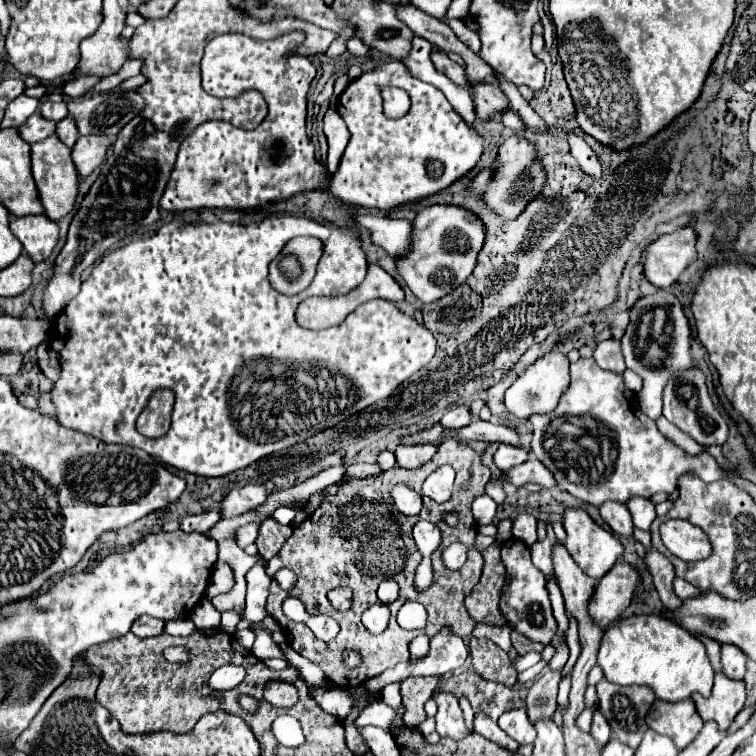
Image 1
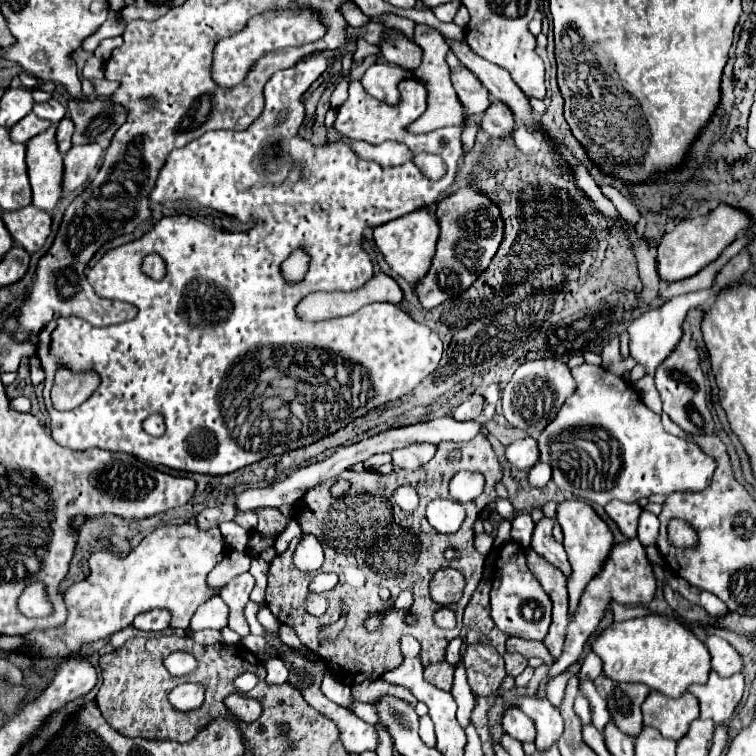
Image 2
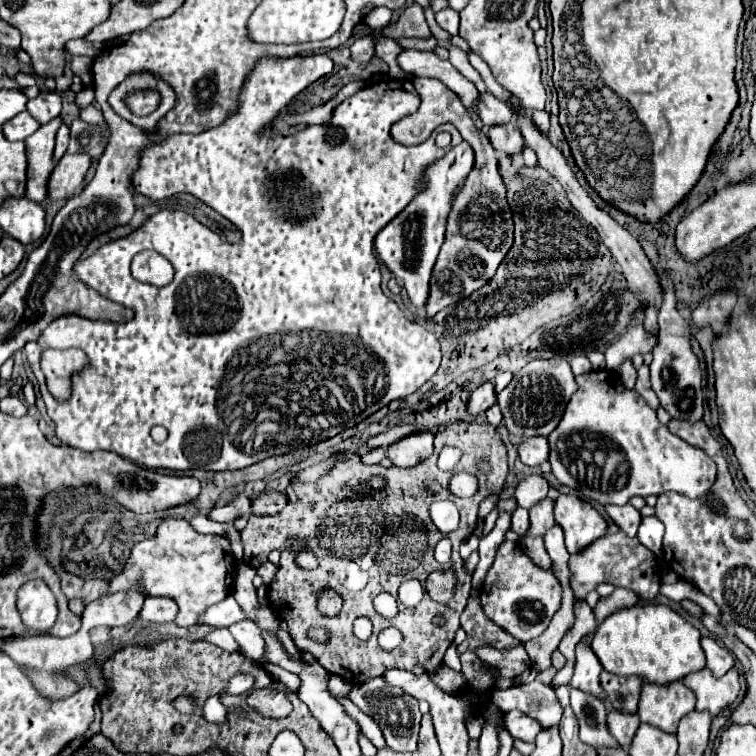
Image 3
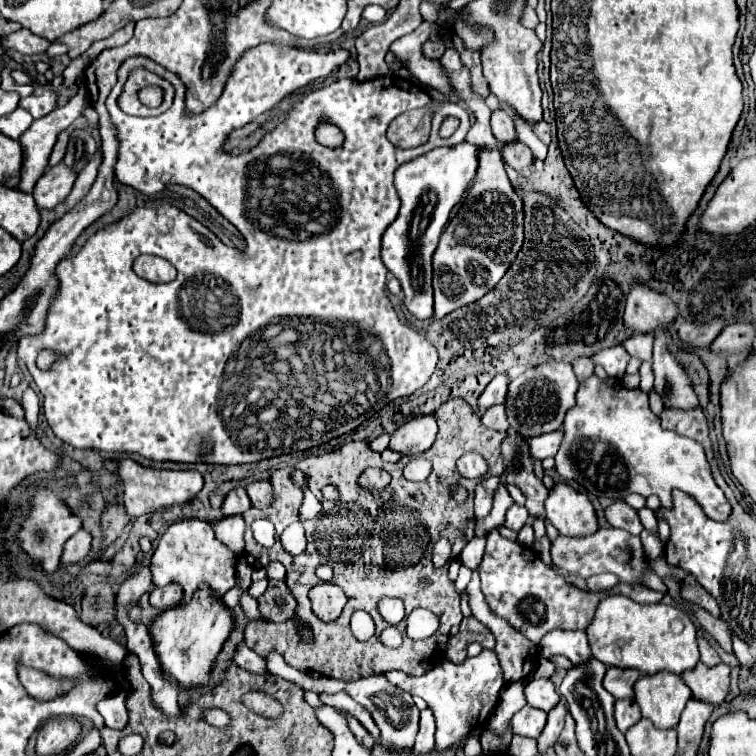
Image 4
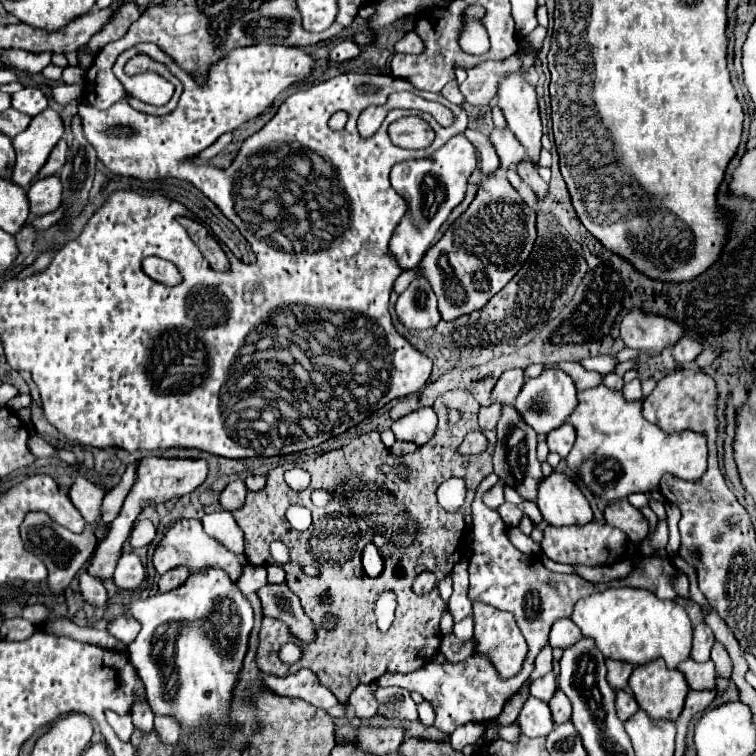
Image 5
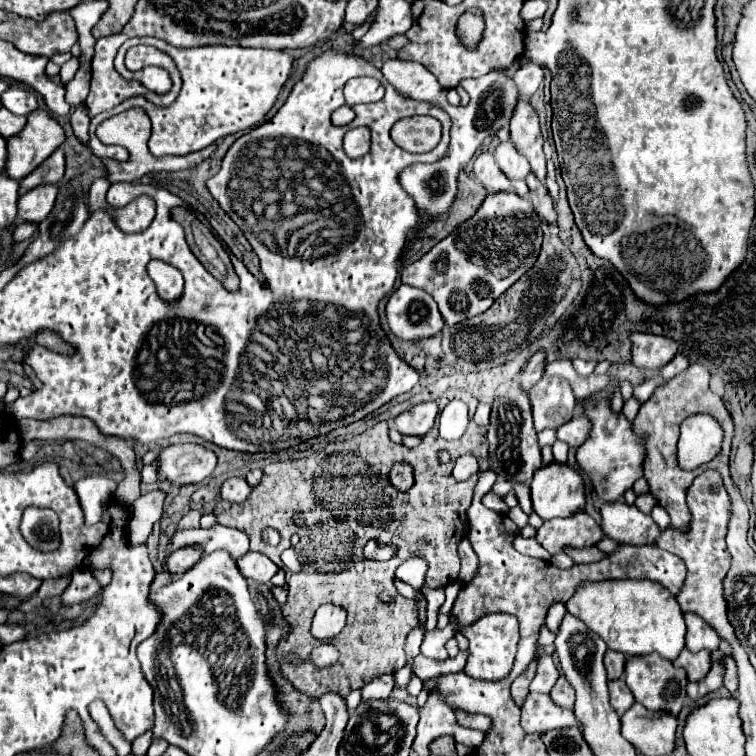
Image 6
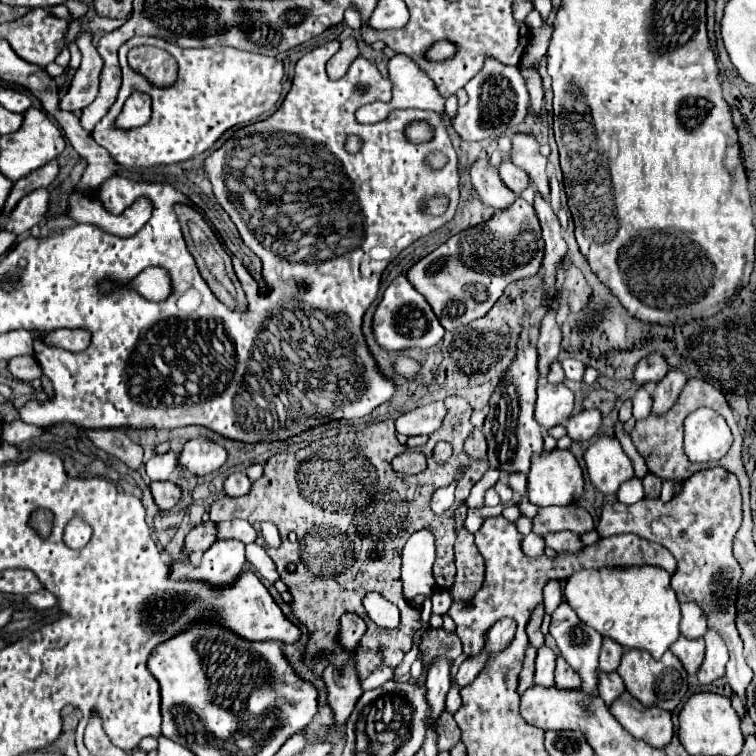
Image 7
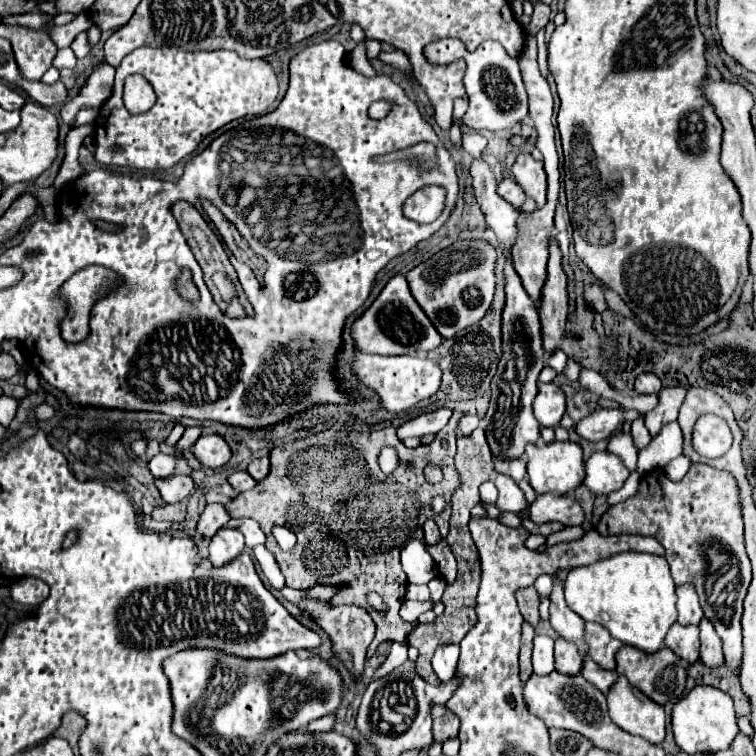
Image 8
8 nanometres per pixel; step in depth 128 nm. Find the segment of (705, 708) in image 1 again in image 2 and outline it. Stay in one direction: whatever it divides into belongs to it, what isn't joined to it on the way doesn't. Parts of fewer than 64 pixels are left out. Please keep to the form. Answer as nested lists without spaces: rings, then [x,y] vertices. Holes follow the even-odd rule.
[[[712,670],[708,684],[704,684],[704,686],[692,684],[692,688],[688,688],[688,692],[694,694],[700,702],[702,720],[710,718],[710,720],[714,720],[714,724],[722,724],[734,714],[736,706],[742,700],[744,676],[736,674],[732,678],[720,678]]]

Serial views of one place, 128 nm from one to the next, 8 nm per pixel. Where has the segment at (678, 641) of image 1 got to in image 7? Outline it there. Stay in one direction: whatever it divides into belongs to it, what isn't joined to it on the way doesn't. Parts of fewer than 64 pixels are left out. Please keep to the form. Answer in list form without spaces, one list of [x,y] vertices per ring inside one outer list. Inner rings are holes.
[[[600,568],[576,572],[566,582],[564,598],[590,628],[616,640],[622,648],[646,650],[656,660],[680,636],[680,604],[670,588],[670,576],[662,568],[632,568],[632,572]]]

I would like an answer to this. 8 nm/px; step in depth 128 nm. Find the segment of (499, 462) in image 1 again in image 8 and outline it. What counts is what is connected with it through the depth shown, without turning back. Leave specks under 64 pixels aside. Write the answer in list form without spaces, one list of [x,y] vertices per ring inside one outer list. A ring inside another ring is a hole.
[[[604,408],[604,410],[594,410],[592,414],[588,414],[586,418],[582,418],[574,430],[578,432],[578,436],[582,436],[584,440],[590,440],[590,442],[598,442],[598,440],[604,440],[604,438],[610,438],[618,424],[626,422],[626,420],[636,420],[640,416],[640,412],[636,410],[624,410],[624,408],[618,408],[618,410],[610,410],[610,408]]]

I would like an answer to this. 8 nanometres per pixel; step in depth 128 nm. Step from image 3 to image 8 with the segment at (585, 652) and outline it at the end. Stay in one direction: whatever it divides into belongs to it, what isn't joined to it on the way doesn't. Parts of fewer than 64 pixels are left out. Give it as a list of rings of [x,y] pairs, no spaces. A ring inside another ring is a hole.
[[[542,574],[538,580],[536,580],[536,590],[538,590],[538,594],[540,596],[550,596],[550,592],[552,592],[552,582],[554,582],[554,578],[552,576],[548,576],[548,574]]]

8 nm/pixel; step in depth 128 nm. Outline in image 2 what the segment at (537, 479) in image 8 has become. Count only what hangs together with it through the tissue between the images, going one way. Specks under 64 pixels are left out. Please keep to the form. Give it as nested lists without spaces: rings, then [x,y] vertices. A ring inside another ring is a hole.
[[[566,500],[558,506],[558,524],[562,526],[564,532],[564,548],[568,554],[568,560],[572,564],[572,576],[568,580],[568,596],[570,596],[570,616],[576,614],[578,604],[580,604],[580,596],[584,592],[584,588],[588,586],[588,582],[592,580],[592,576],[596,576],[602,566],[604,560],[608,558],[612,546],[614,546],[614,538],[610,528],[606,526],[606,522],[582,500]]]

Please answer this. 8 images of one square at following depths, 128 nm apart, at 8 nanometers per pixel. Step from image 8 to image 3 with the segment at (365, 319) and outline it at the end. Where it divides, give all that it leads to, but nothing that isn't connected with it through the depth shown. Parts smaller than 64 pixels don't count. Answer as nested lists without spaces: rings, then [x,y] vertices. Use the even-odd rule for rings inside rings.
[[[462,142],[460,146],[454,146],[444,158],[436,160],[432,166],[426,168],[424,176],[424,190],[412,200],[408,208],[404,208],[392,222],[388,222],[380,234],[374,238],[374,246],[384,260],[384,264],[390,268],[390,272],[404,280],[404,288],[408,290],[408,296],[412,304],[424,306],[428,298],[428,282],[432,274],[432,266],[436,262],[436,254],[444,242],[444,230],[446,230],[446,218],[450,212],[452,196],[460,182],[466,180],[474,166],[474,152],[468,142]]]

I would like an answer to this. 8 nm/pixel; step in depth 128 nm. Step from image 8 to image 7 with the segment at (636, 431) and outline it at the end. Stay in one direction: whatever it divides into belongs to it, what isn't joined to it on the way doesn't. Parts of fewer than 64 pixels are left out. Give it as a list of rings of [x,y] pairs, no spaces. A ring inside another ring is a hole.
[[[646,388],[636,390],[636,394],[632,396],[632,402],[634,402],[634,418],[636,420],[640,420],[640,418],[650,414],[650,410],[652,410],[652,396],[650,396],[650,392]]]

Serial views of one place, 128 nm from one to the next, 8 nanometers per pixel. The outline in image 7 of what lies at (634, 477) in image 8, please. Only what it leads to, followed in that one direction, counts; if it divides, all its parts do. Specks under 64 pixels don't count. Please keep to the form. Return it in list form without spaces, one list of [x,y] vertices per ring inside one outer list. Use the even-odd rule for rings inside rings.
[[[640,478],[628,480],[628,484],[622,484],[620,486],[620,492],[616,496],[618,496],[618,502],[624,502],[624,504],[634,504],[634,502],[642,500],[644,498],[642,480]]]

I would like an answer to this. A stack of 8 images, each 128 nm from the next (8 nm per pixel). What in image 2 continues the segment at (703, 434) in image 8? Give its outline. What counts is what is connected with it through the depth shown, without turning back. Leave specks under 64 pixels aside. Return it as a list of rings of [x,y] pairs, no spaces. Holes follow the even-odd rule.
[[[586,362],[572,368],[572,376],[578,382],[578,388],[572,396],[566,398],[556,418],[538,436],[540,460],[552,466],[552,480],[558,488],[568,490],[582,500],[606,506],[610,500],[638,502],[640,498],[648,498],[652,494],[668,496],[684,490],[698,492],[710,486],[716,470],[716,460],[702,452],[696,444],[668,434],[662,428],[660,416],[640,402],[638,392],[624,378],[614,376],[602,366],[592,366]],[[582,426],[604,428],[612,438],[620,442],[620,472],[614,476],[612,484],[608,484],[606,478],[598,490],[594,486],[588,486],[586,476],[582,474],[580,456],[572,442],[576,428]]]

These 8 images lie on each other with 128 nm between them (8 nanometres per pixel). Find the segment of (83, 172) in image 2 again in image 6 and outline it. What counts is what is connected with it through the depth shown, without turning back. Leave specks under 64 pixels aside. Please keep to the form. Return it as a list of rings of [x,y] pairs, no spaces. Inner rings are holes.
[[[42,184],[26,194],[20,196],[20,212],[18,220],[28,220],[28,222],[42,222],[50,210],[54,208],[58,186],[56,184]]]

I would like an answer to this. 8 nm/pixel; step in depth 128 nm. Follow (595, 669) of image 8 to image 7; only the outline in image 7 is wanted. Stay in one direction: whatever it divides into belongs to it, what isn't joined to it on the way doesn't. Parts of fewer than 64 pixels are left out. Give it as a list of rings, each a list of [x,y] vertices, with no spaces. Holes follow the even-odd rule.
[[[600,672],[600,698],[604,700],[604,704],[610,708],[612,702],[616,698],[620,698],[626,692],[626,686],[622,682],[622,678],[614,672],[614,674],[604,674]]]

